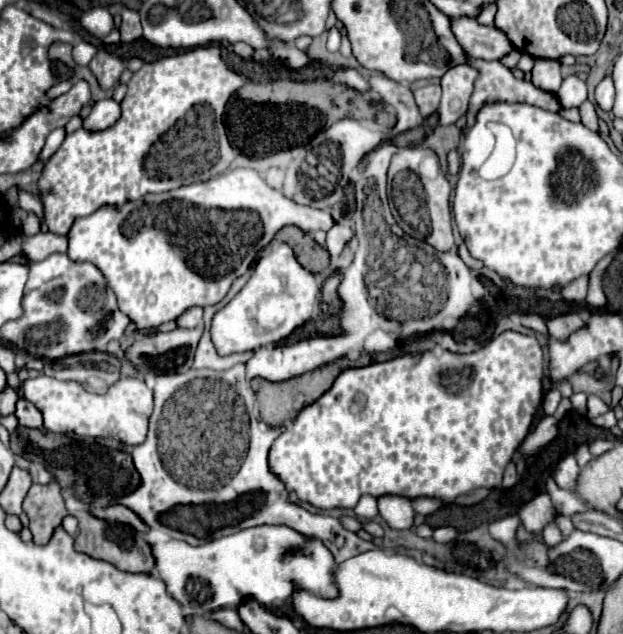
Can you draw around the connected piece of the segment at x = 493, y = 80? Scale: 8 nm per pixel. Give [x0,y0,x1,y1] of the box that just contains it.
[466,60,560,128]

